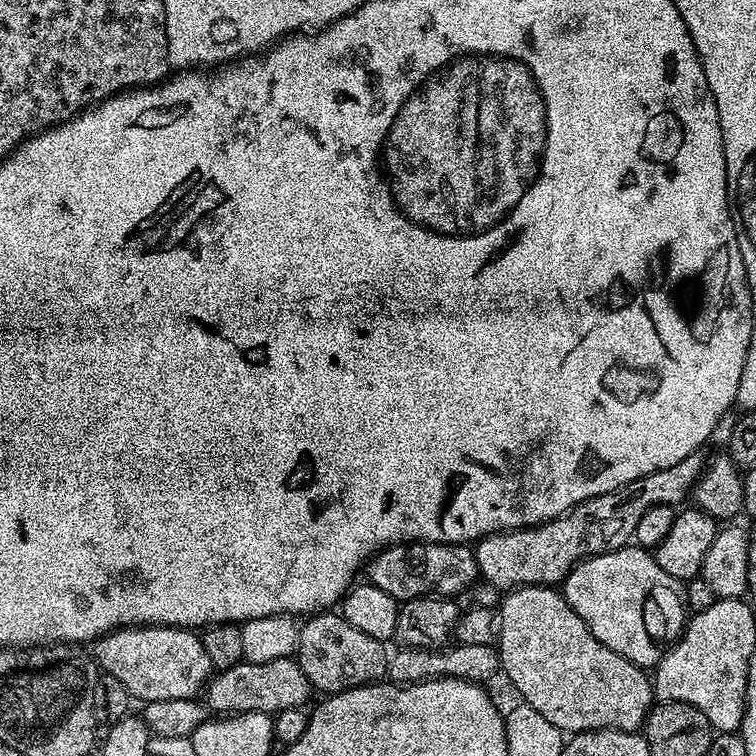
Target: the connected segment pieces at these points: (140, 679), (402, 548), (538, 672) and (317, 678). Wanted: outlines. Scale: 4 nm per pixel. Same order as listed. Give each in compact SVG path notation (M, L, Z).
M117 628L115 632L107 632L95 641L94 648L94 659L99 671L116 678L136 702L199 697L214 672L203 639L195 631L186 628Z
M413 542L411 544L390 544L387 548L380 549L366 565L367 583L378 586L378 590L386 590L386 594L390 594L390 598L394 598L398 602L406 600L422 600L428 597L432 598L460 598L460 595L471 586L472 583L477 583L480 571L478 570L478 562L476 561L475 551L467 544L425 544L423 542Z
M526 584L505 596L508 597L498 607L500 666L523 703L538 710L542 718L554 722L565 734L588 732L591 728L617 728L623 732L643 729L644 719L654 706L654 684L645 669L622 658L622 654L614 654L610 646L602 646L555 587Z
M325 610L309 615L300 624L300 641L294 659L317 693L331 694L383 681L390 657L384 648L381 641L350 626L339 611Z

